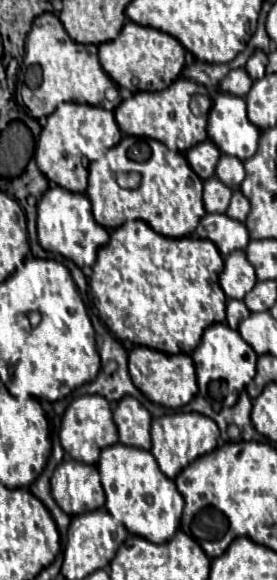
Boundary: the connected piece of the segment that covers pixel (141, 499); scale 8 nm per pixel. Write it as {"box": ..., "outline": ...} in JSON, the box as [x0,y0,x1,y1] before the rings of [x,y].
{"box":[97,444,183,542],"outline":[[[113,444],[101,450],[97,464],[101,488],[105,492],[105,508],[113,518],[119,518],[127,530],[135,536],[147,538],[149,542],[167,542],[180,528],[183,512],[183,496],[175,482],[167,478],[153,458],[151,452],[133,446]]]}

